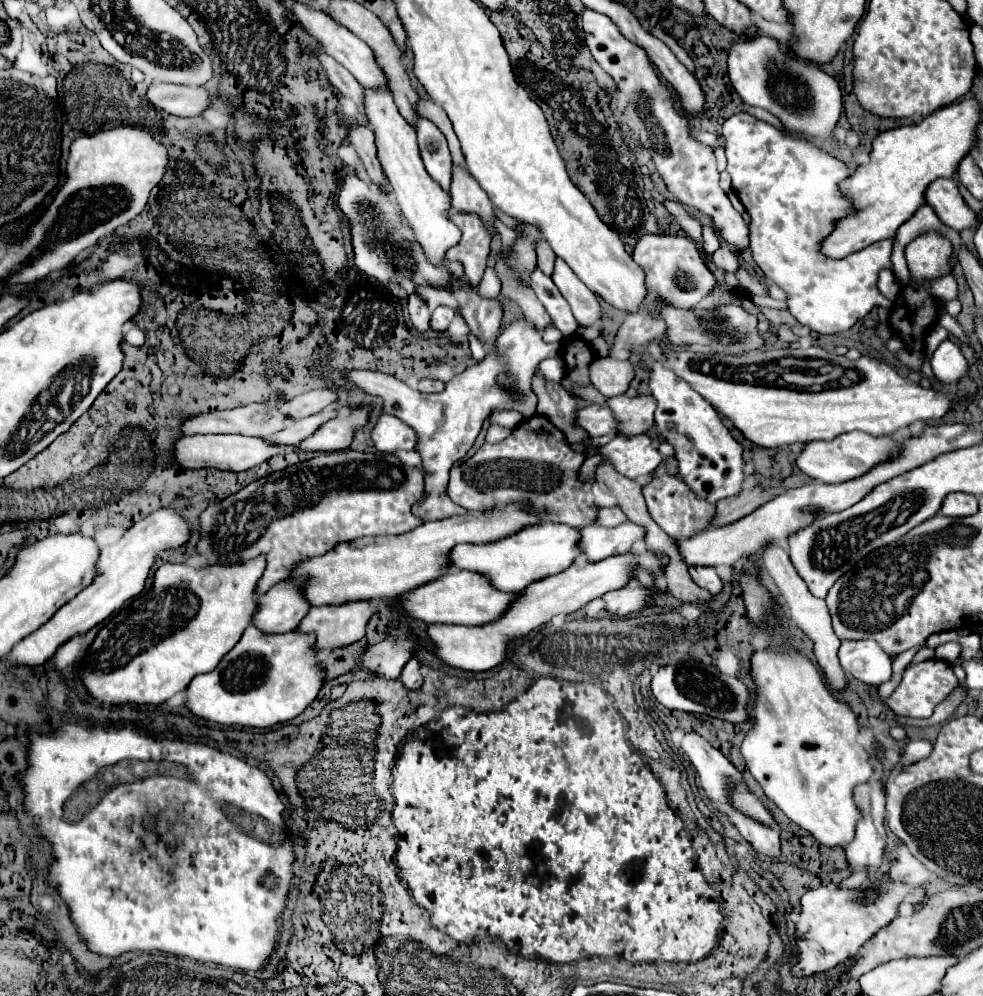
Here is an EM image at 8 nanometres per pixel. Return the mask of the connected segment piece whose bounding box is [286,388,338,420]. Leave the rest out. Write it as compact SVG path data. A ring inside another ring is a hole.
M322 388L322 390L312 390L312 392L306 392L306 394L300 394L290 402L290 410L286 416L292 416L292 420L300 420L300 418L306 418L306 416L312 416L320 410L324 410L326 406L334 404L338 398L336 390L328 390L328 388Z

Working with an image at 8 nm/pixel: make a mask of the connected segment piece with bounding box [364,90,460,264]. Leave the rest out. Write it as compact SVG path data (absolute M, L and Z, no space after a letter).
M366 90L364 114L368 118L368 124L374 130L376 154L388 178L388 184L396 196L396 202L400 210L404 212L406 220L410 222L412 230L416 232L416 238L422 244L424 252L436 264L436 260L442 260L444 252L456 246L460 240L460 230L448 220L450 196L442 192L440 186L426 174L420 152L418 152L418 144L416 144L416 130L400 116L390 92Z

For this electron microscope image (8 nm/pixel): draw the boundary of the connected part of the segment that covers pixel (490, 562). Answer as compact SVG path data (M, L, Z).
M540 522L524 528L524 532L496 540L496 544L456 544L456 548L452 548L452 568L480 572L480 576L488 576L488 582L500 588L500 592L520 592L540 578L566 570L580 554L578 540L578 530L568 524Z

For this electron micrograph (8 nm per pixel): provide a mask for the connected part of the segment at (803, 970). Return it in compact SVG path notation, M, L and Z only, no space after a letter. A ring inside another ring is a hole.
M888 876L884 878L884 894L870 906L862 906L854 902L854 890L838 890L834 886L824 886L816 890L808 890L800 900L800 920L796 924L796 962L790 972L794 978L802 980L820 972L826 972L844 960L852 958L870 936L874 936L880 928L890 924L896 914L896 908L902 902L918 904L924 898L922 888L902 886L892 882Z

